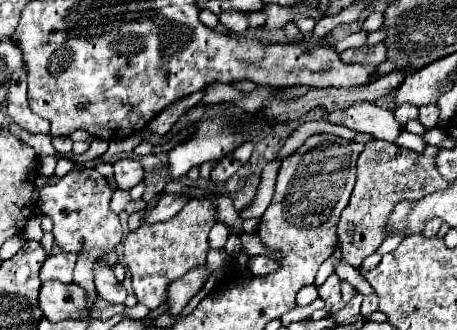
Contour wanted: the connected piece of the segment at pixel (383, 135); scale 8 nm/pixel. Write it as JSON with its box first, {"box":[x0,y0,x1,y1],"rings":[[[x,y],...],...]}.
{"box":[329,102,405,142],"rings":[[[357,102],[347,110],[335,110],[329,114],[329,122],[343,124],[351,130],[365,132],[375,136],[377,140],[389,142],[395,142],[399,134],[405,130],[405,126],[395,120],[391,110],[381,108],[373,102]]]}

